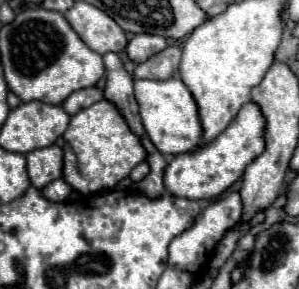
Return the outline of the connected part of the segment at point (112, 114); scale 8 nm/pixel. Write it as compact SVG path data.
M107 99L85 107L83 111L71 117L71 123L63 135L63 179L81 195L99 195L115 187L125 179L131 169L147 159L145 147L139 143L139 137L131 131L121 111Z

